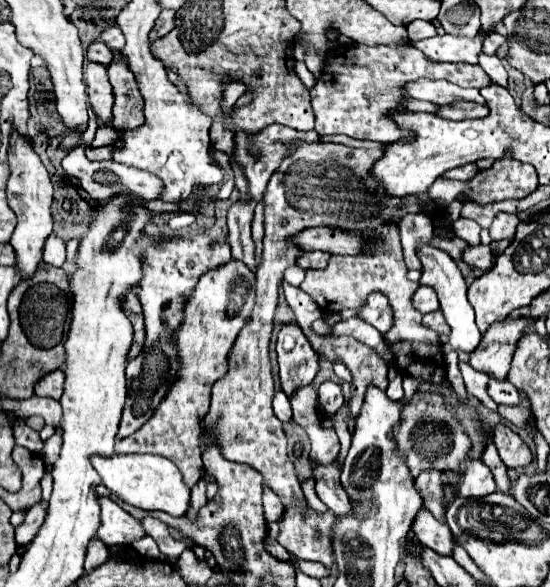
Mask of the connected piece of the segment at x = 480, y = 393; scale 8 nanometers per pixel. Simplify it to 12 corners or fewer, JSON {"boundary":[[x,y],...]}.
{"boundary":[[459,369],[468,394],[496,411],[487,392],[489,377],[476,370]]}

